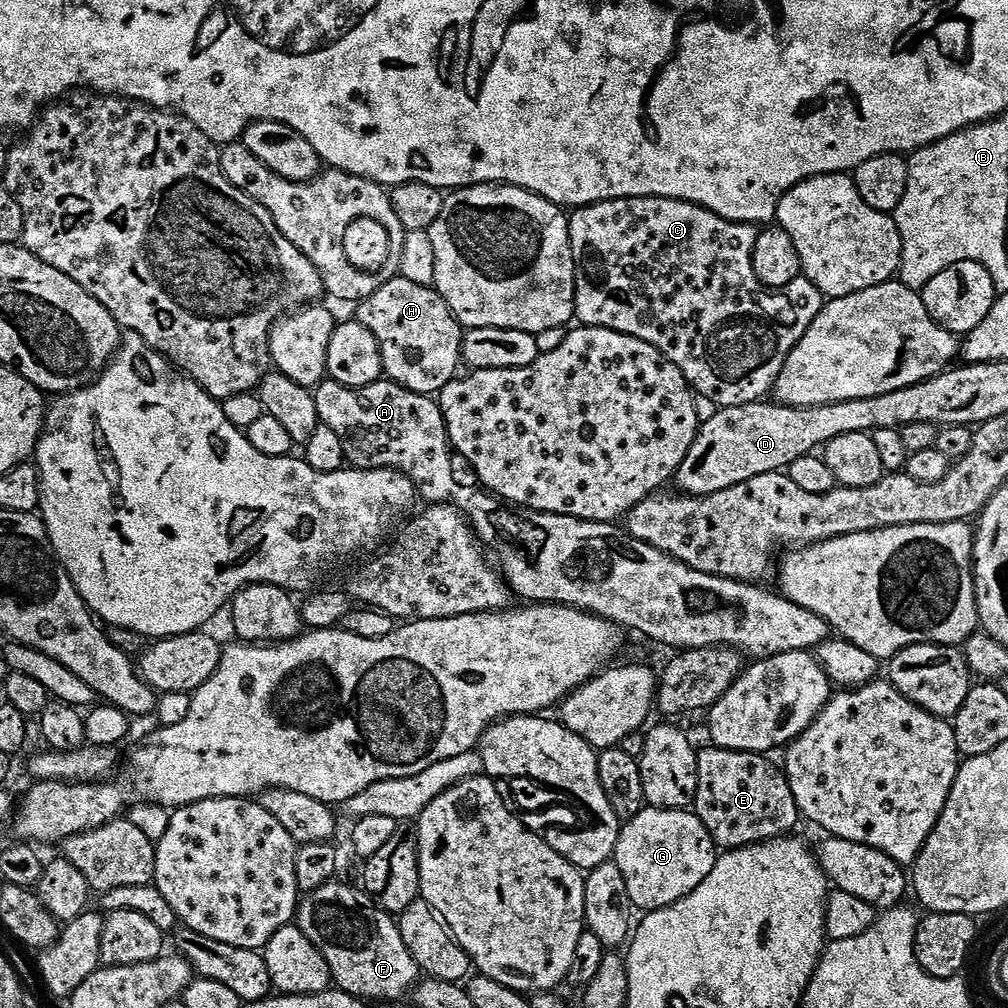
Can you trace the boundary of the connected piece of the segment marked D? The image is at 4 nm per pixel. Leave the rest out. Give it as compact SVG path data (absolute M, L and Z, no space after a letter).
M908 388L865 400L818 404L814 408L755 402L713 411L713 416L701 423L696 441L676 471L674 484L680 487L681 493L690 496L718 494L747 479L758 478L758 474L769 474L780 466L815 453L842 434L871 433L876 430L872 428L900 428L903 424L916 426L916 414L914 408L906 406L906 394Z

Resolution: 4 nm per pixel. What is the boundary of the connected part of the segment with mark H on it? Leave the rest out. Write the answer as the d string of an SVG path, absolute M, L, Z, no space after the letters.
M401 274L394 276L388 278L376 293L364 300L362 323L381 345L397 344L398 347L419 355L418 360L414 361L404 356L394 358L385 355L380 366L383 366L383 375L389 381L413 393L437 395L459 375L465 329L435 288L427 283L419 284L420 280L416 278Z

